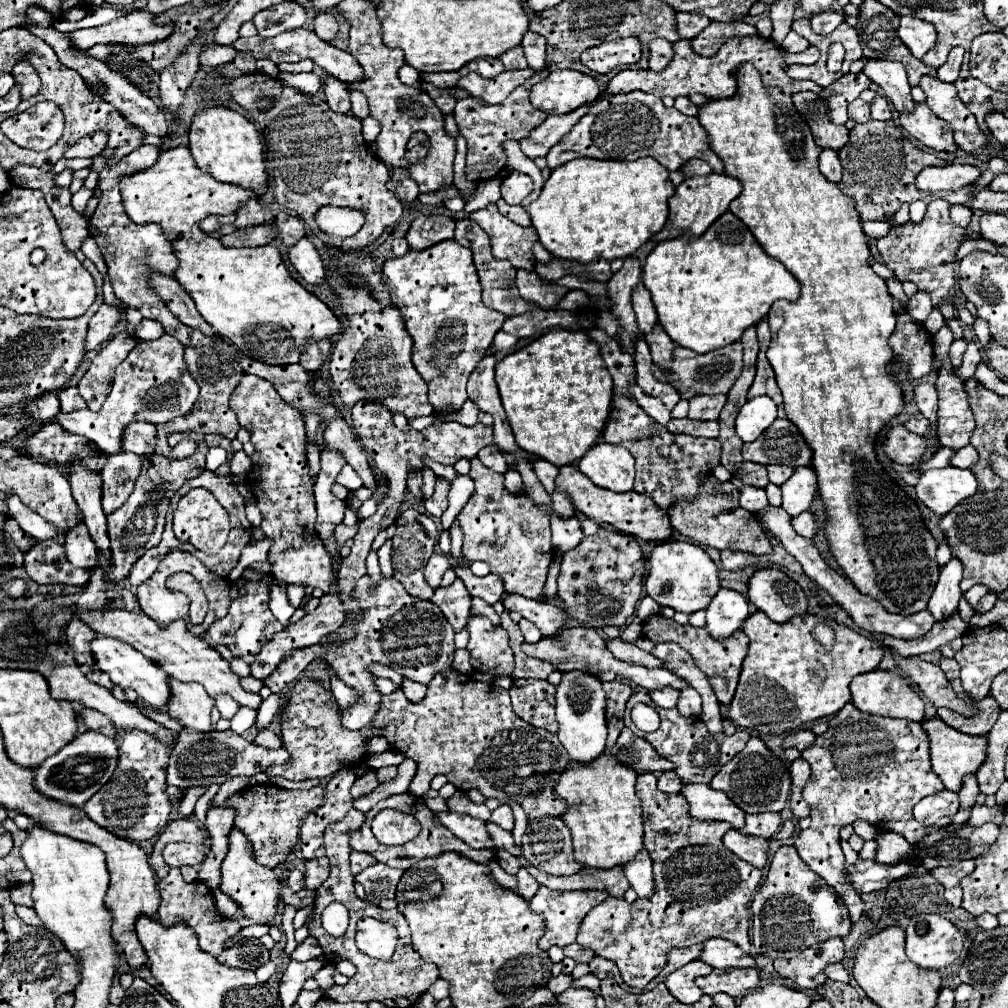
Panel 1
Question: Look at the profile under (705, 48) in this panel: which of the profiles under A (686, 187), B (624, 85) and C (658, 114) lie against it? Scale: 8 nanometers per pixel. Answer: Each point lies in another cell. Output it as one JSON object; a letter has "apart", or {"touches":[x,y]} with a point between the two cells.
{"A":"apart","B":{"touches":[720,47]},"C":"apart"}

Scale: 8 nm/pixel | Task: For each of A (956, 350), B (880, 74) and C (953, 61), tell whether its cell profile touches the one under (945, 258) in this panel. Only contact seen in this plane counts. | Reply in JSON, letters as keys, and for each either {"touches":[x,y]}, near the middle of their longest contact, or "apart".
{"A":"apart","B":"apart","C":"apart"}

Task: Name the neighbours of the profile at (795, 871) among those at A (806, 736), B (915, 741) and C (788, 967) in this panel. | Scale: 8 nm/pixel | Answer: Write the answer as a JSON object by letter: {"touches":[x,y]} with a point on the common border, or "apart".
{"A":"apart","B":{"touches":[825,881]},"C":{"touches":[819,942]}}

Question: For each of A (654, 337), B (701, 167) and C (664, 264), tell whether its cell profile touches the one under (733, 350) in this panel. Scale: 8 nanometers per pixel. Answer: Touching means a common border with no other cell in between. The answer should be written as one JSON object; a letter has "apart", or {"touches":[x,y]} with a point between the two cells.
{"A":{"touches":[669,364]},"B":"apart","C":{"touches":[692,349]}}

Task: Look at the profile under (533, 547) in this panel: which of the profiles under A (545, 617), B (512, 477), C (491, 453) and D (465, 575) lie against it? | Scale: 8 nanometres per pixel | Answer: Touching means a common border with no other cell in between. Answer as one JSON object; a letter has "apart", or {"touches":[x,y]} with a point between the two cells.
{"A":{"touches":[525,596]},"B":{"touches":[508,490]},"C":{"touches":[489,467]},"D":{"touches":[500,579]}}

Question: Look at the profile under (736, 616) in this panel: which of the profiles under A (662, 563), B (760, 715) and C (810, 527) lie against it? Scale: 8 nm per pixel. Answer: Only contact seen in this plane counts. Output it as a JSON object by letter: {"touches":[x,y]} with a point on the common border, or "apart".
{"A":{"touches":[715,595]},"B":{"touches":[746,619]},"C":"apart"}

